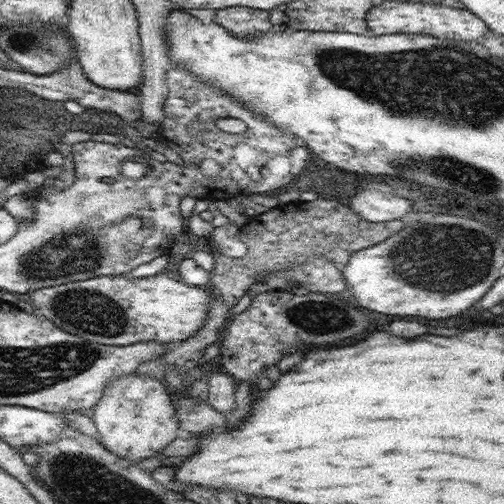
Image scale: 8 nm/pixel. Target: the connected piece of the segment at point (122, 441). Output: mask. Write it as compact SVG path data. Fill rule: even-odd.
M124 374L120 378L114 378L104 388L104 394L90 411L94 424L100 434L102 444L115 456L128 460L131 464L138 464L156 456L176 438L179 429L179 418L175 404L170 399L170 392L166 388L164 380L150 377L148 374Z

